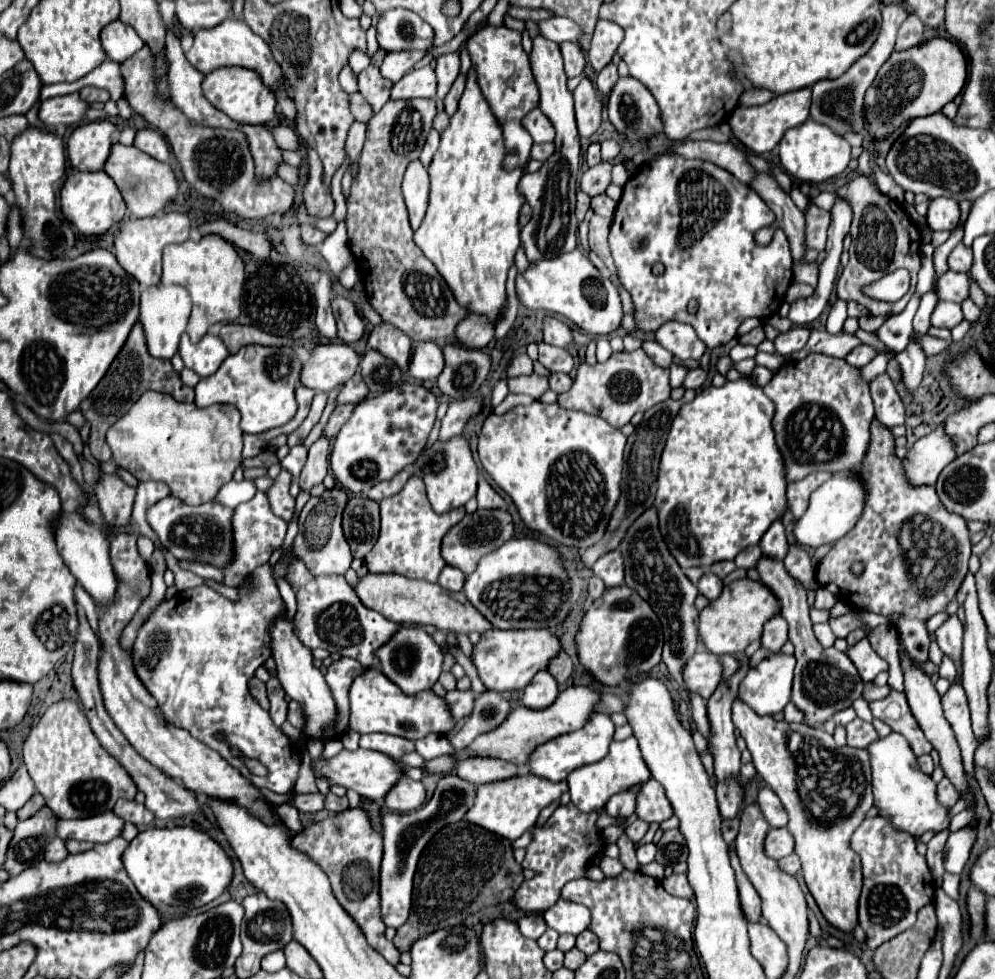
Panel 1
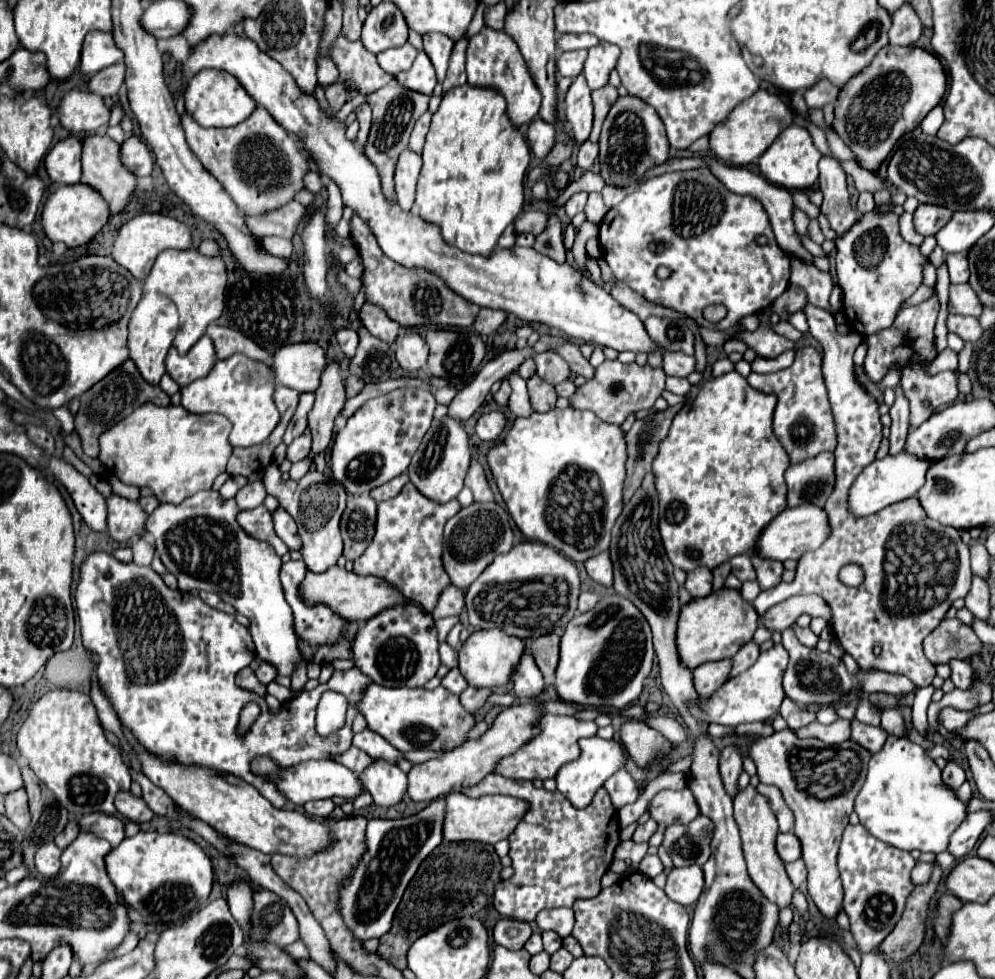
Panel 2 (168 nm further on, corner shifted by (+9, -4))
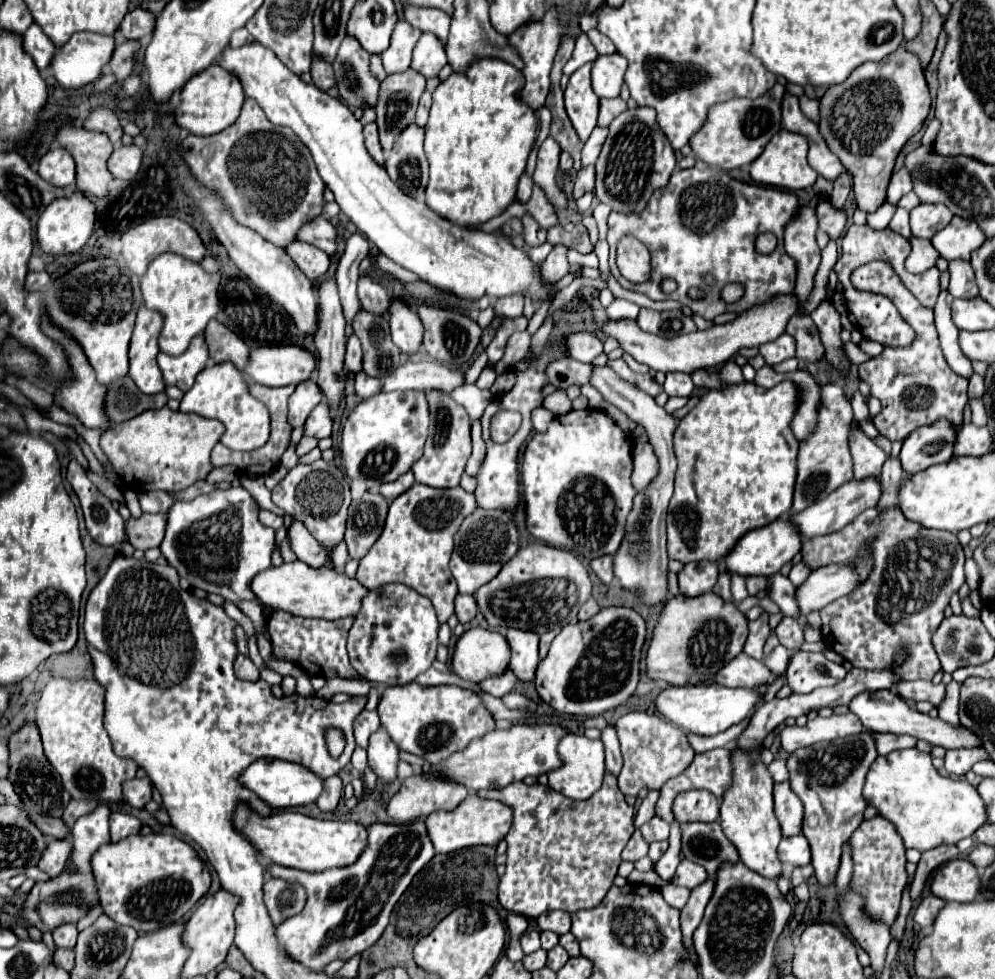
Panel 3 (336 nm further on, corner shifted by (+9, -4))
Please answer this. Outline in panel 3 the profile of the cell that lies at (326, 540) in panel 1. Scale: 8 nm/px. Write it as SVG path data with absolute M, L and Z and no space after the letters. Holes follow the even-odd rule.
M318 459L310 465L296 465L288 475L272 489L272 501L286 513L290 513L296 521L304 523L304 527L318 539L322 549L328 553L344 539L346 527L346 511L350 505L350 487L346 475L336 465L328 465Z

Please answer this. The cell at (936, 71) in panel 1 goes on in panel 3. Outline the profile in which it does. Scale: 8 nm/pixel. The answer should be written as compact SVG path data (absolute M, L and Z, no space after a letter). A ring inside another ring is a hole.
M898 47L898 51L894 51L890 57L878 61L878 63L864 63L862 67L858 67L858 71L854 71L854 75L850 75L850 79L846 79L846 83L834 85L826 91L826 95L820 101L820 133L826 139L828 147L832 153L838 155L838 159L842 161L842 165L852 173L854 177L854 195L856 195L856 203L862 211L874 211L878 209L884 199L886 199L886 185L890 181L892 169L894 169L894 161L900 153L900 149L904 147L904 143L914 137L928 113L930 113L930 89L924 77L924 69L922 63L918 63L918 57L910 51L906 51L906 47Z

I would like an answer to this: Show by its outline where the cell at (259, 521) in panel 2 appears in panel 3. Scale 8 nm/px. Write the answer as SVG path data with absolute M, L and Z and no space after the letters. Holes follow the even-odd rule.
M260 509L260 523L262 525L268 525L268 527L272 527L272 529L280 529L282 527L282 517L280 515L276 515L276 513L272 513L272 511L266 511L266 509Z

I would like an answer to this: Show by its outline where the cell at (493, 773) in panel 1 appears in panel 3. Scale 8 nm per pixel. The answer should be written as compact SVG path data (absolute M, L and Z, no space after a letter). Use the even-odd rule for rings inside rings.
M606 773L602 787L586 801L572 801L566 799L562 793L552 791L552 787L540 783L526 785L524 781L510 783L502 789L478 791L476 795L482 799L502 801L514 809L514 823L506 835L506 873L498 883L498 903L506 911L536 919L540 913L550 909L562 909L568 913L592 909L604 899L618 873L618 865L622 861L620 853L634 833L634 807L626 805L614 775Z

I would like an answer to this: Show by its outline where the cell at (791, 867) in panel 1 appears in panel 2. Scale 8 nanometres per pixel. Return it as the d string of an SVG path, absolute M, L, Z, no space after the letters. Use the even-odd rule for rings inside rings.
M798 859L794 863L786 863L786 871L788 871L788 877L794 887L800 887L806 881L806 865L802 859Z

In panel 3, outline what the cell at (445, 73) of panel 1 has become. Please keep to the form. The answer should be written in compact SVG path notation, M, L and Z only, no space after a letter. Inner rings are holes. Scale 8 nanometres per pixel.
M408 7L404 11L406 21L412 27L418 27L422 33L430 31L432 35L436 35L438 39L442 39L442 43L446 43L448 39L448 29L450 29L450 17L438 9L422 9L422 7Z

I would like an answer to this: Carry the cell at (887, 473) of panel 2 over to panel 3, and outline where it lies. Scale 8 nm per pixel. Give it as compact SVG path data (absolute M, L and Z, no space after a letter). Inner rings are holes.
M868 477L864 479L852 479L850 483L844 483L842 487L838 487L838 491L834 491L830 497L822 499L820 503L810 505L806 511L792 515L794 523L798 525L798 531L804 539L808 537L816 537L816 535L826 535L832 531L840 531L844 525L848 525L850 521L854 521L862 511L878 507L882 499L882 483L878 477Z

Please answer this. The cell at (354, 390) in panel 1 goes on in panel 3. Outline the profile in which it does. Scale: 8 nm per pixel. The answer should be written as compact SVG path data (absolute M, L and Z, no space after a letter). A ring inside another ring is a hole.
M358 371L356 379L354 379L354 389L356 389L358 397L368 399L368 397L372 397L372 395L376 395L380 391L380 381L366 375L364 371Z

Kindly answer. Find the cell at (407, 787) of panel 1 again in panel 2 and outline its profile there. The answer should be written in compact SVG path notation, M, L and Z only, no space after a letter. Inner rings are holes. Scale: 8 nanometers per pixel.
M374 759L360 773L360 781L380 807L392 807L400 803L406 793L406 773L400 771L398 765L384 759Z

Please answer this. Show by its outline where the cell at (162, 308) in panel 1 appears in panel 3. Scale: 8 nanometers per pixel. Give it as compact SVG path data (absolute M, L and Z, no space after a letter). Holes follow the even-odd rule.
M146 305L138 311L134 335L130 341L130 377L142 393L154 395L164 391L162 373L156 363L158 335L162 331L162 313L148 309Z

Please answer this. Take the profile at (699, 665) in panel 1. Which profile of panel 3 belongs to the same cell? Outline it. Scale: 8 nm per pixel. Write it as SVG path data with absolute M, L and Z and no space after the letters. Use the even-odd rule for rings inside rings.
M740 653L726 667L722 667L712 677L712 681L726 687L758 687L760 683L766 683L770 677L772 673L766 669L762 661L756 661Z

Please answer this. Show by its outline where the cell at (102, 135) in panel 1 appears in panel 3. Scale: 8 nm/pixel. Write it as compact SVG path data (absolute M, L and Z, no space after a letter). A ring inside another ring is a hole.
M54 147L50 149L42 159L40 159L40 177L46 179L48 183L56 187L68 187L76 183L76 163L64 147Z

